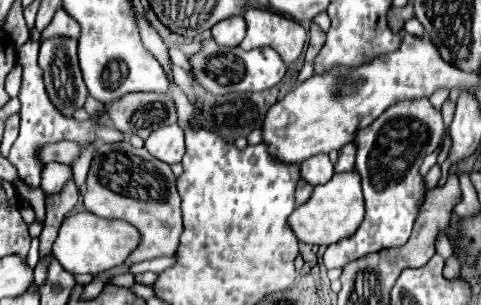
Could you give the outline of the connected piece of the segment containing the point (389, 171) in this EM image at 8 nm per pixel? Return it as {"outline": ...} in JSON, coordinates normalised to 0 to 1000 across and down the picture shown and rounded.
{"outline":[[[859,325],[846,338],[821,338],[821,351],[809,351],[805,364],[796,364],[796,377],[788,377],[788,390],[780,390],[780,403],[771,403],[771,416],[759,416],[755,430],[742,436],[742,449],[734,462],[742,475],[738,561],[751,574],[751,613],[755,613],[755,646],[759,646],[759,718],[746,738],[746,751],[738,757],[738,770],[709,784],[705,797],[692,797],[676,816],[672,862],[680,882],[717,875],[721,862],[730,862],[755,836],[767,836],[767,830],[780,830],[792,816],[834,810],[846,797],[854,751],[859,751],[863,705],[867,705],[867,672],[884,646],[884,607],[879,607],[879,580],[871,574],[871,548],[875,548],[884,508],[900,502],[909,489],[909,475],[917,475],[921,416],[925,410],[921,410],[917,364],[904,357],[892,325]]]}

